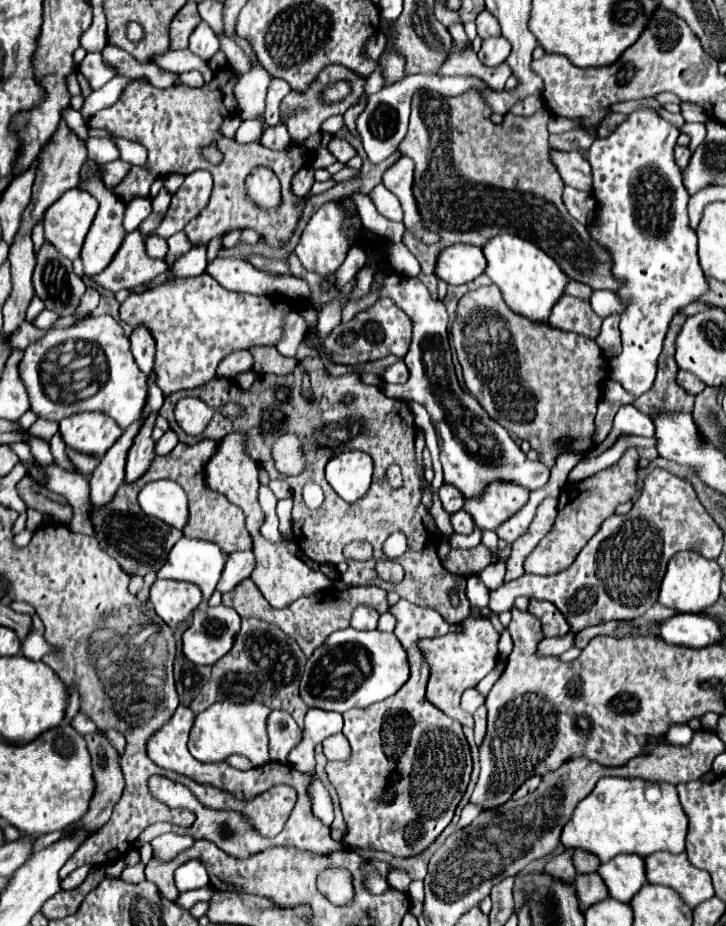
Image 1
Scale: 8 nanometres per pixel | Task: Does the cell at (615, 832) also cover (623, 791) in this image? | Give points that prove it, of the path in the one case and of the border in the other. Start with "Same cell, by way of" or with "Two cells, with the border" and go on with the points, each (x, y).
Same cell, by way of (614, 812)

